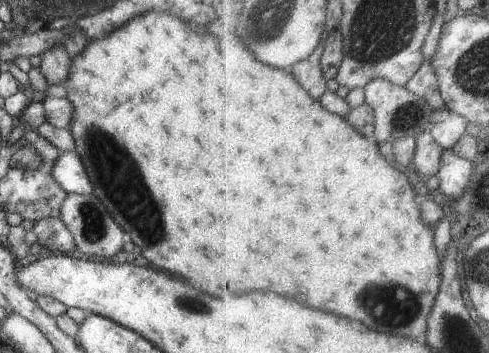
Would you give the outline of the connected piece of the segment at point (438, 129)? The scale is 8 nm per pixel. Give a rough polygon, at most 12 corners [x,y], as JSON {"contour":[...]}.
{"contour":[[450,107],[435,109],[433,133],[446,149],[466,134],[470,121]]}

